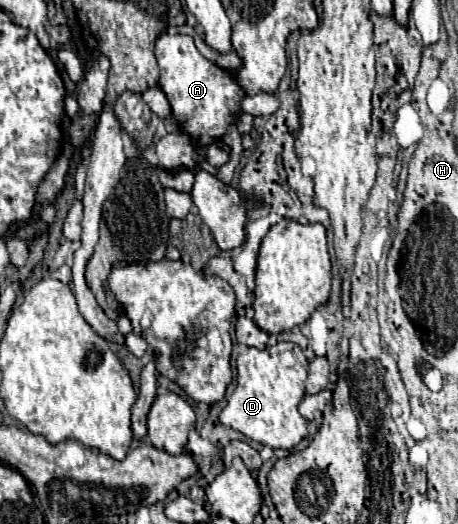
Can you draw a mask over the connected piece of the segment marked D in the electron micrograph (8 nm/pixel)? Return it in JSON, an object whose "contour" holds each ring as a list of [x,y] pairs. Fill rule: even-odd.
{"contour":[[[278,343],[262,351],[254,347],[242,349],[236,359],[236,389],[220,413],[220,423],[274,449],[296,447],[308,435],[308,421],[298,413],[298,405],[306,395],[304,381],[308,375],[300,355],[304,353],[294,343]]]}

